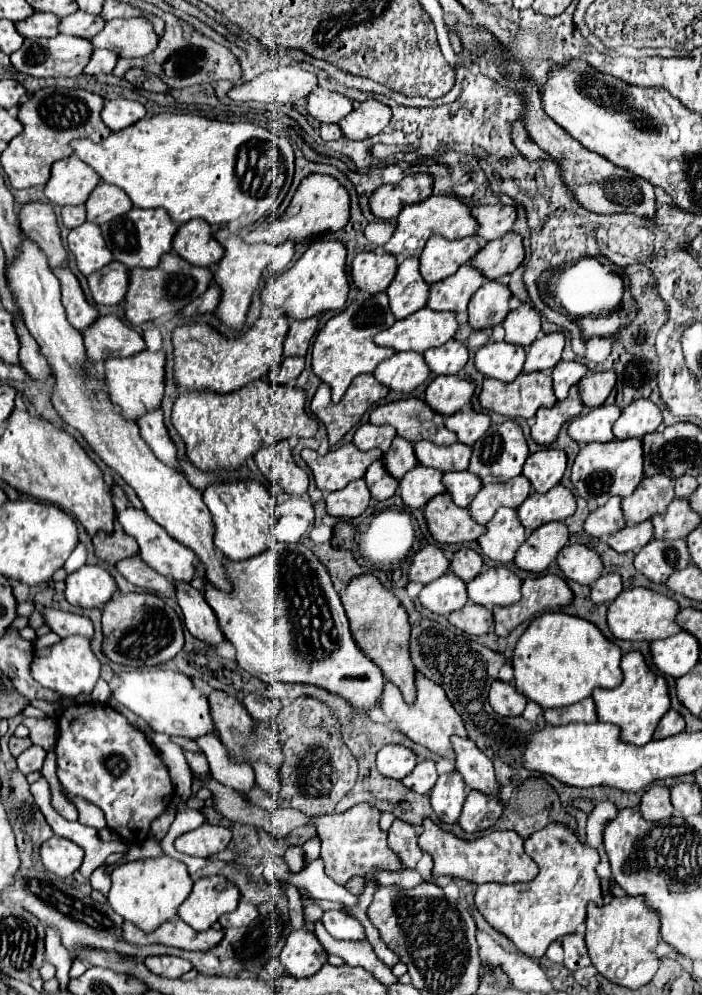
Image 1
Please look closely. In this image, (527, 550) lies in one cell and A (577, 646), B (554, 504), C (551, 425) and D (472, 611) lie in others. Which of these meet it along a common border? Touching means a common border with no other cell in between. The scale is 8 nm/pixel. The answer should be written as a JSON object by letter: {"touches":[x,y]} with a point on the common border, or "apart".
{"A":"apart","B":{"touches":[545,523]},"C":"apart","D":"apart"}

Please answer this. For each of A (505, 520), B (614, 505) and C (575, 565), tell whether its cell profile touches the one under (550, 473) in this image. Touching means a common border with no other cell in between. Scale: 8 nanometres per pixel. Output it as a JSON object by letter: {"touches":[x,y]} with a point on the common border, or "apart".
{"A":"apart","B":"apart","C":"apart"}

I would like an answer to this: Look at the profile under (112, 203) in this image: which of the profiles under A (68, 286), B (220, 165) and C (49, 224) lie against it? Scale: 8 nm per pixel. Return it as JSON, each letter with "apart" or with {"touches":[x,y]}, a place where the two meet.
{"A":"apart","B":{"touches":[120,189]},"C":"apart"}

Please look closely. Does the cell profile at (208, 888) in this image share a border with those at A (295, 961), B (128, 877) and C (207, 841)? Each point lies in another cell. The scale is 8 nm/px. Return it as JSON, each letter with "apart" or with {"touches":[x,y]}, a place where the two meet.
{"A":"apart","B":{"touches":[185,899]},"C":"apart"}

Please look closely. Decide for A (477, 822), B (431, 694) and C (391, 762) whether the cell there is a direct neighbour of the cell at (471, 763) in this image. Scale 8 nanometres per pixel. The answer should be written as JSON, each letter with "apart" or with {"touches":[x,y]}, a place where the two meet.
{"A":{"touches":[484,793]},"B":{"touches":[452,744]},"C":"apart"}

